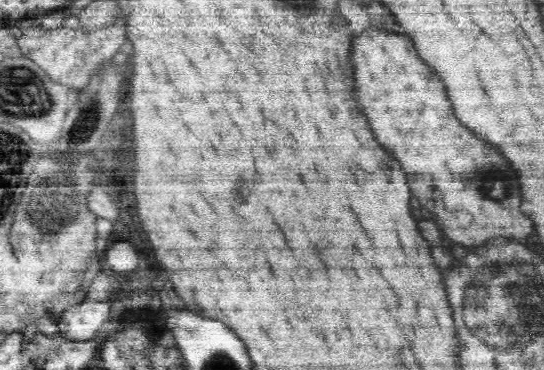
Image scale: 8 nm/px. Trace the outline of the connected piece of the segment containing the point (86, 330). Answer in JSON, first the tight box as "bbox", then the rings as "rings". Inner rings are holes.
{"bbox":[56,298,113,341],"rings":[[[87,298],[81,303],[69,305],[67,311],[56,321],[58,335],[69,341],[87,341],[94,339],[99,327],[109,321],[113,314],[111,300],[88,302]]]}

